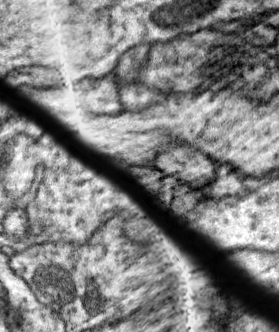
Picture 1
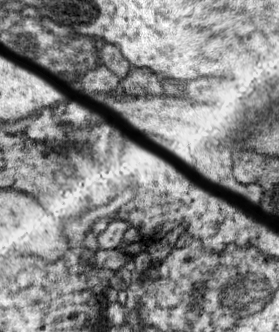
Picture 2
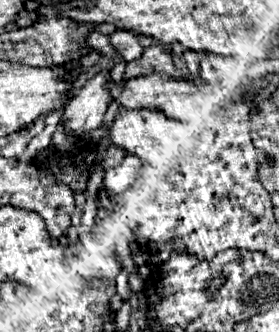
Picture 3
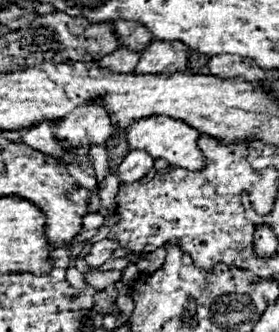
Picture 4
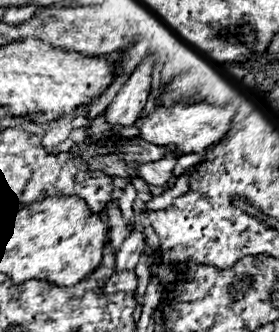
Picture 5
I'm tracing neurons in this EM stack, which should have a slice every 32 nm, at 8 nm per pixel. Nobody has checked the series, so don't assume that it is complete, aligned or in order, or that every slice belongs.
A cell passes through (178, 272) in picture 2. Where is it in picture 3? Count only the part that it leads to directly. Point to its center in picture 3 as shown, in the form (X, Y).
(184, 296)

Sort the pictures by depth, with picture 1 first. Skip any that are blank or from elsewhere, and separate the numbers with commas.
1, 4, 2, 3, 5

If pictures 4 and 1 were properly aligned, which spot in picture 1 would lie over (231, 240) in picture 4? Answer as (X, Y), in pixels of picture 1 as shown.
(50, 217)

